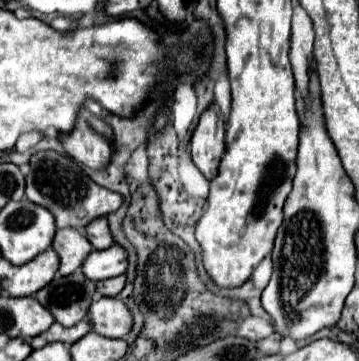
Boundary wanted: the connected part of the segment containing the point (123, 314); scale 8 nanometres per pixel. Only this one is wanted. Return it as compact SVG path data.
M101 298L87 310L93 332L107 338L123 338L131 330L131 314L119 298Z

